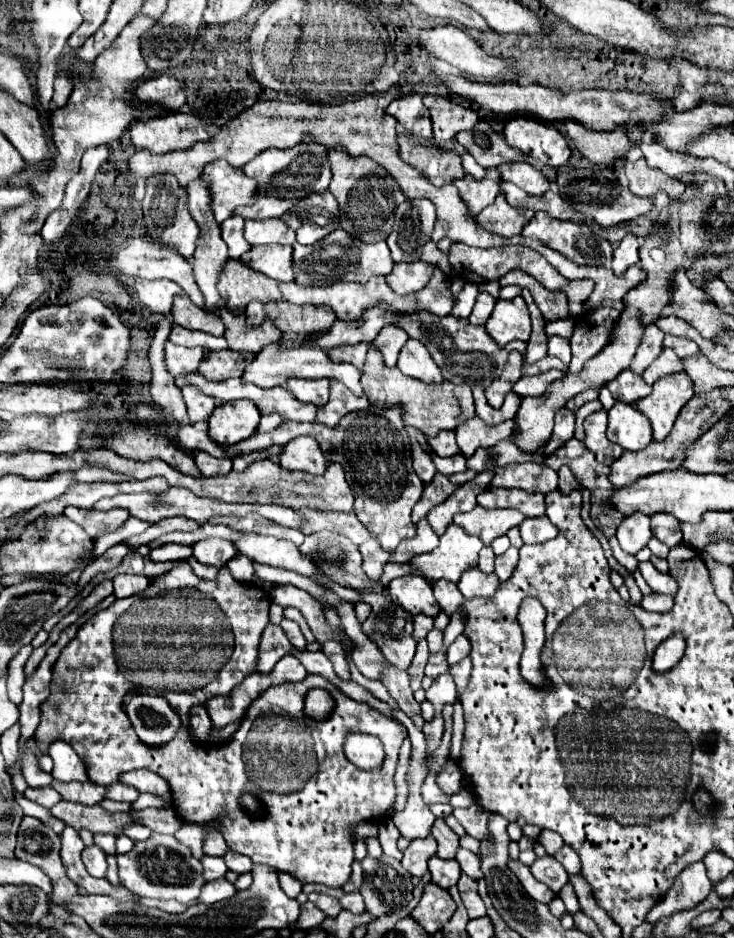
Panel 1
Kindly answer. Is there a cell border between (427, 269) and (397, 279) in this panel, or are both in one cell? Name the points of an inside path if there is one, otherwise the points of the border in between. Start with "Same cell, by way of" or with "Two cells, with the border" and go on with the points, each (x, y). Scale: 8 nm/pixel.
Same cell, by way of (413, 279)

